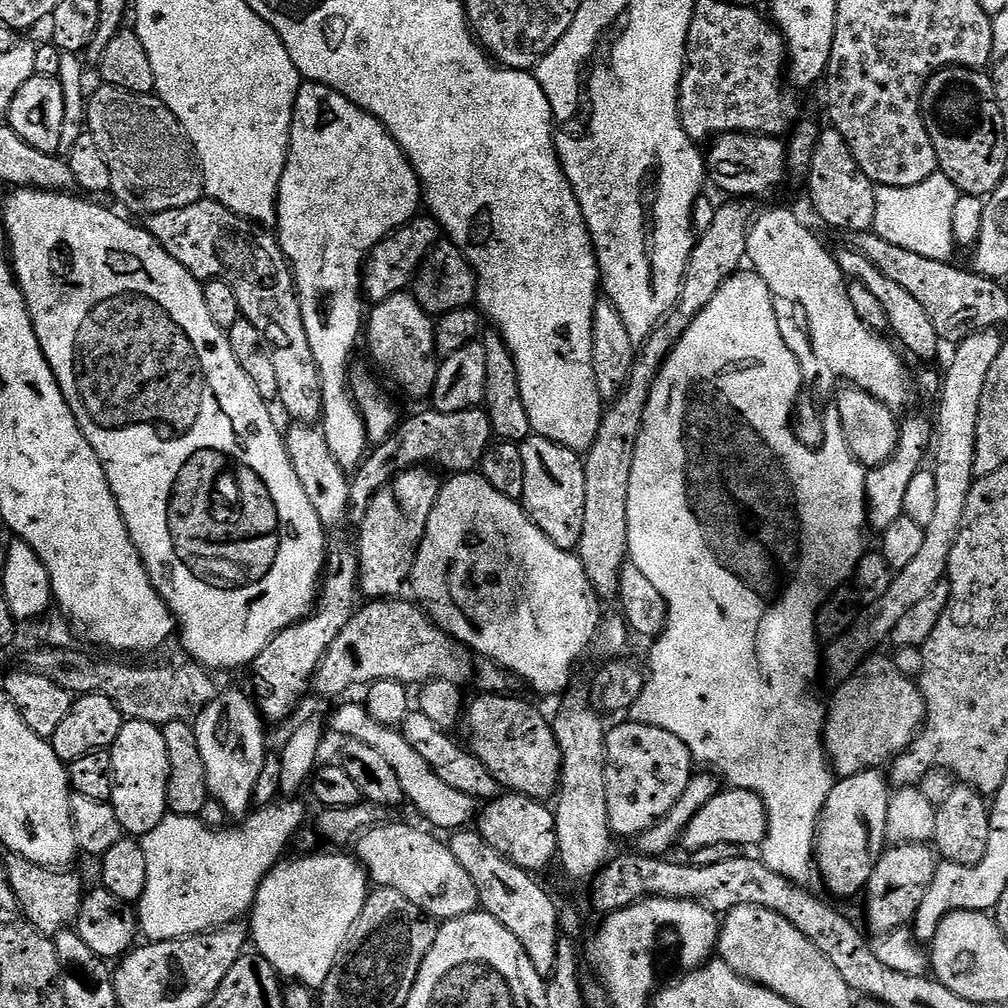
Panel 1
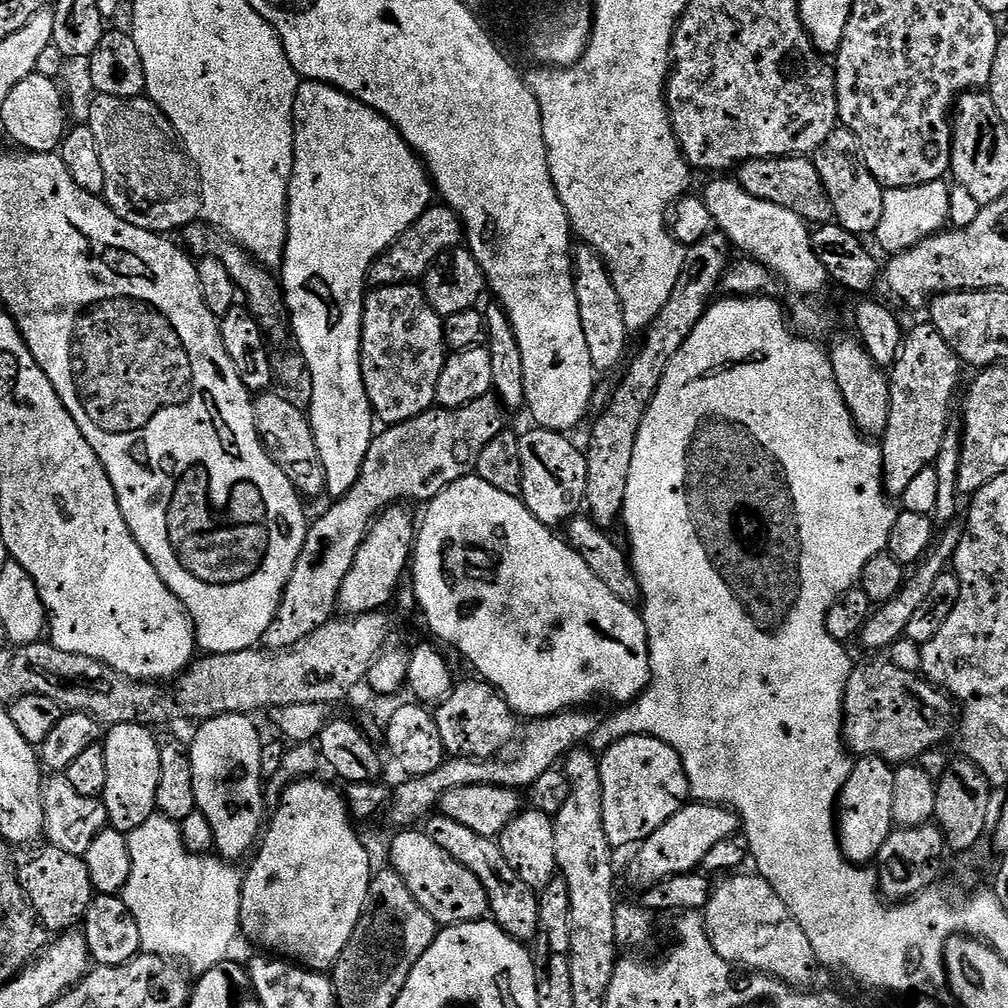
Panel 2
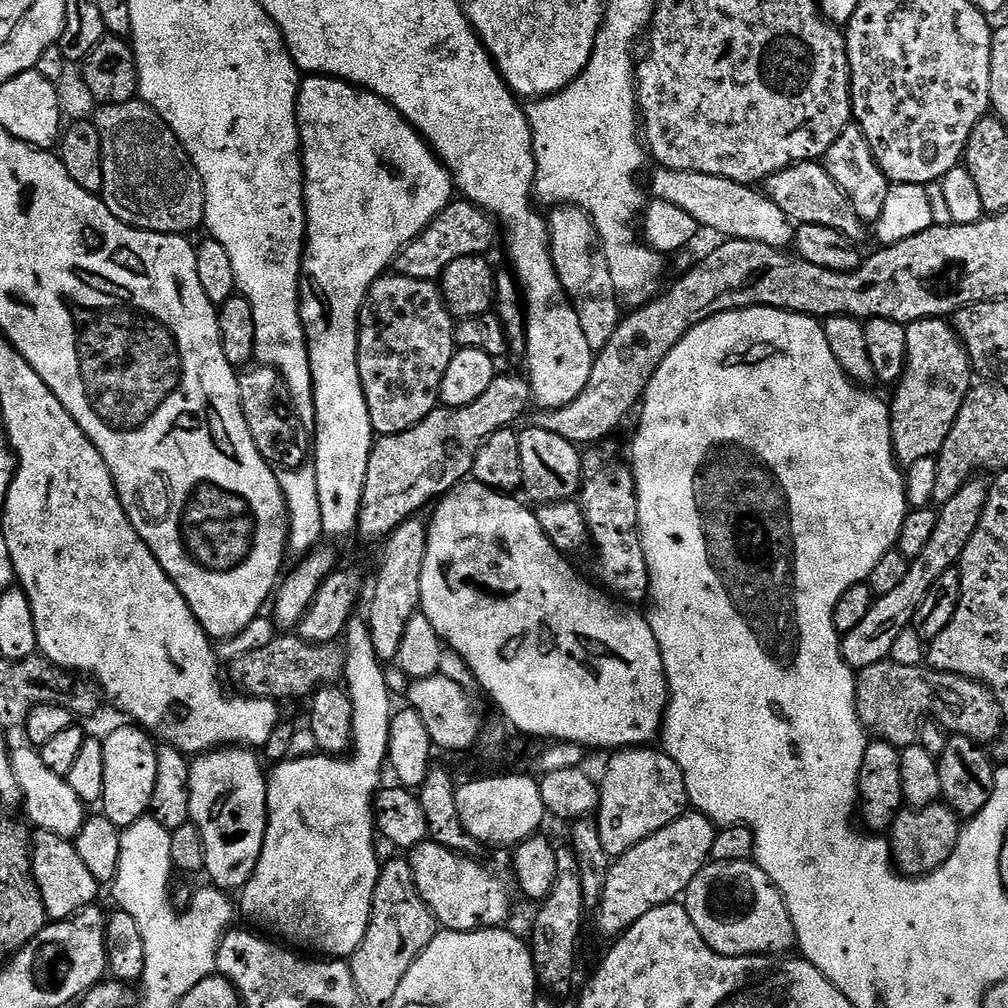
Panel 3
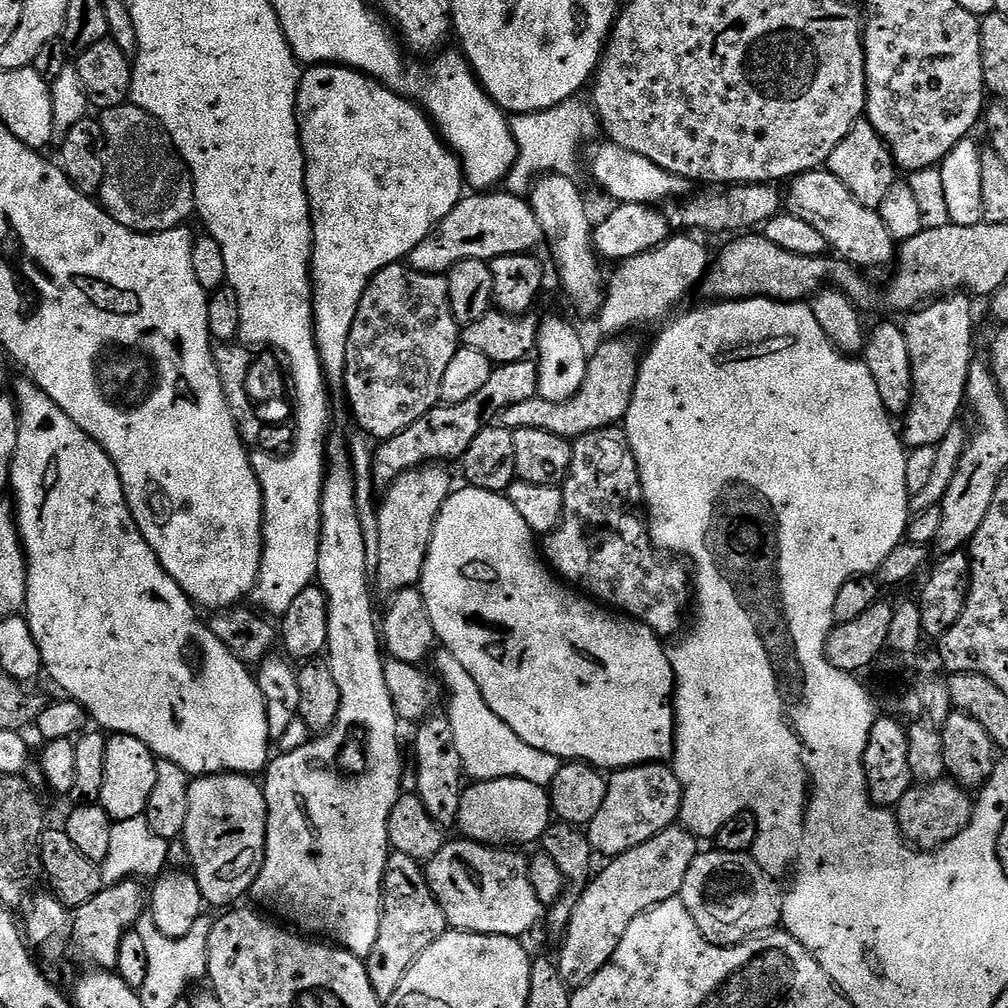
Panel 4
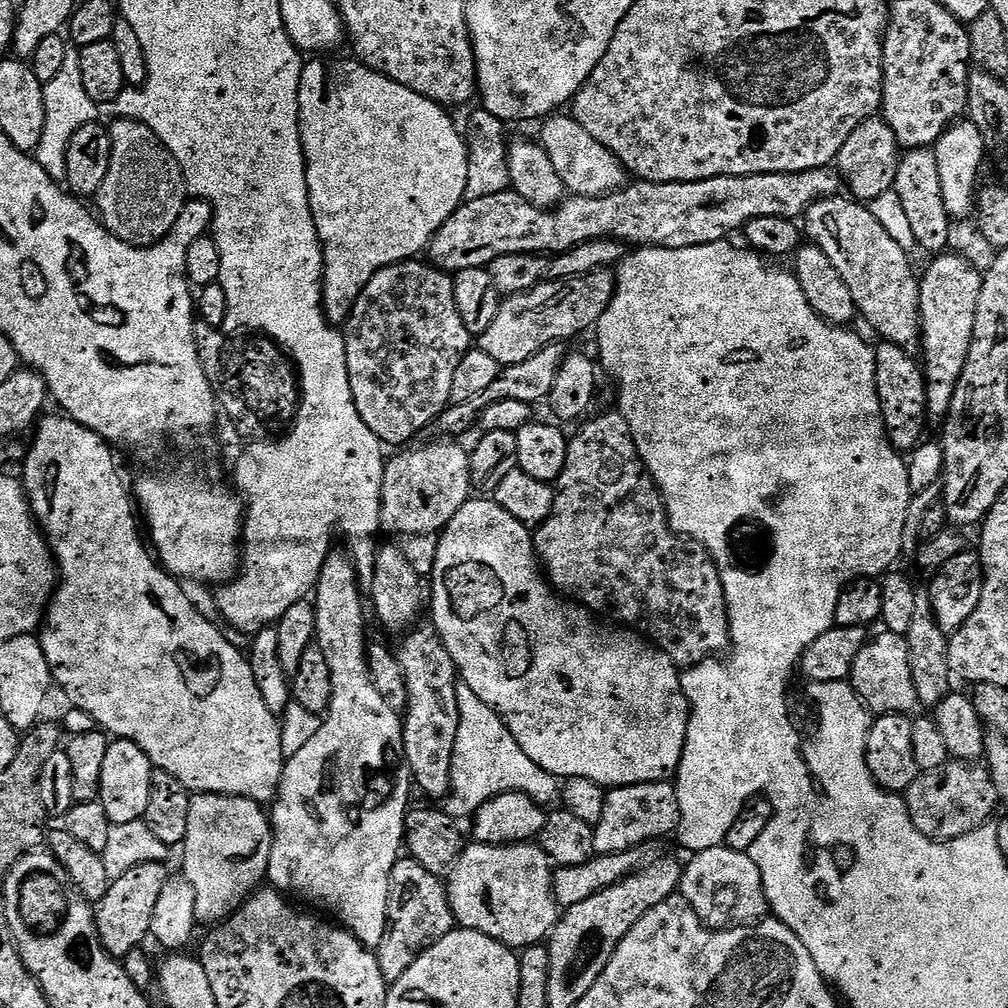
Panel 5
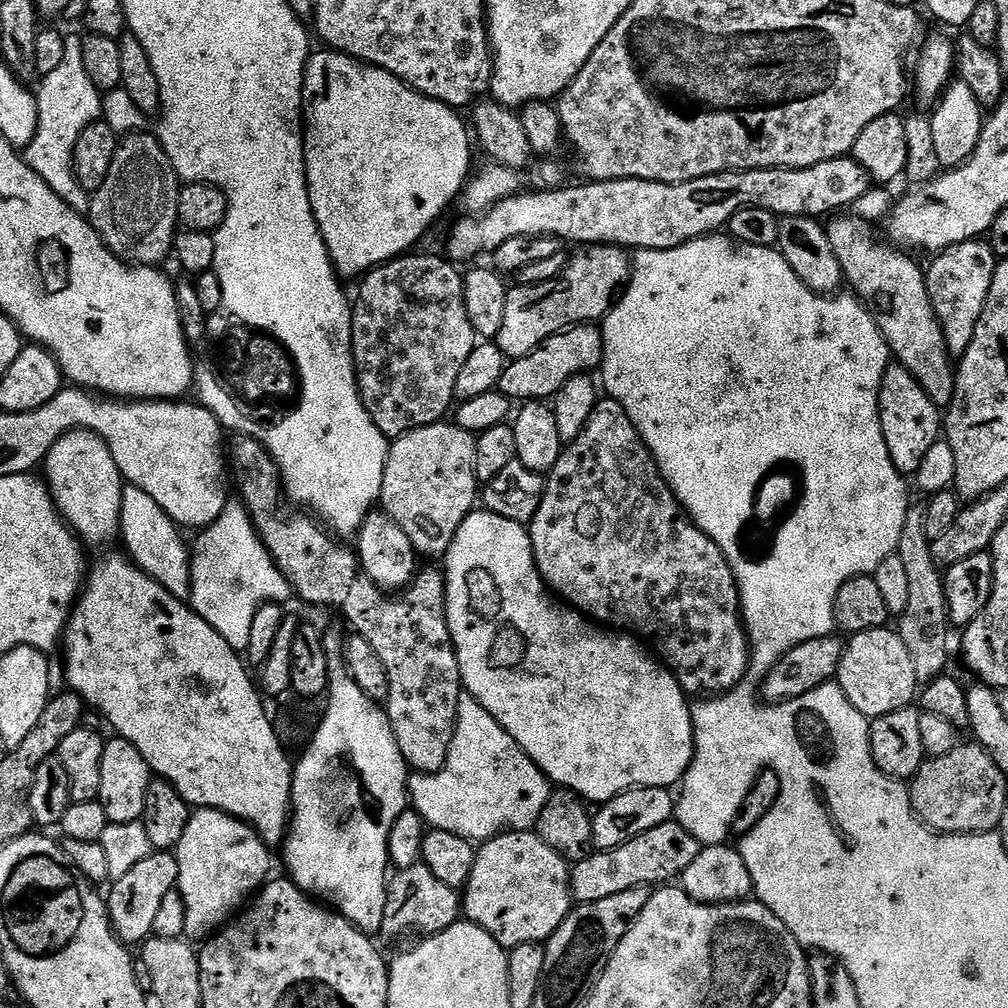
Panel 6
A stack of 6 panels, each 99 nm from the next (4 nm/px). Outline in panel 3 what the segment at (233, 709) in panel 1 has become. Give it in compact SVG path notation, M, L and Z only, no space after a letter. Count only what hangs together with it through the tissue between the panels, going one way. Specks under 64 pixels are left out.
M225 746L213 749L210 752L197 755L190 764L190 820L191 823L196 824L201 832L202 842L204 843L205 866L203 871L212 879L209 881L221 890L233 890L232 888L236 888L235 890L243 889L245 882L252 876L257 866L258 858L261 857L262 846L265 842L266 826L268 825L267 775L266 772L263 772L261 765L263 766L263 763L259 755L244 746Z

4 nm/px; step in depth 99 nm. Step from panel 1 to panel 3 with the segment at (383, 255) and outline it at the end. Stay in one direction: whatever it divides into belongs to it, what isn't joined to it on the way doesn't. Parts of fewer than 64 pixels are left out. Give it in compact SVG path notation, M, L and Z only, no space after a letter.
M456 198L424 227L422 234L415 236L396 255L394 272L397 276L436 282L446 270L446 266L450 266L450 262L467 256L484 256L491 250L495 240L498 240L498 228L493 217L483 208L477 208L463 198Z

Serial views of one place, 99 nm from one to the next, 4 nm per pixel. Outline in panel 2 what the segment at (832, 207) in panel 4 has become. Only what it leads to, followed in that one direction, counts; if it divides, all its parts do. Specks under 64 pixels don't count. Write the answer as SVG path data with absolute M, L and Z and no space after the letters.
M766 156L761 160L745 160L735 169L734 179L742 190L746 190L746 194L786 206L786 210L794 210L794 214L801 216L805 222L819 226L833 219L826 186L822 186L822 178L818 178L815 163L808 156Z

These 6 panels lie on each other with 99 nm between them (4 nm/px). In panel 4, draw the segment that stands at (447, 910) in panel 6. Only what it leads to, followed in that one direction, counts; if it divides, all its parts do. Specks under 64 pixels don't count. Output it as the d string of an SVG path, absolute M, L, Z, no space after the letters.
M392 852L384 871L384 902L380 909L378 942L374 942L374 950L366 957L370 984L381 1002L394 998L394 990L402 986L402 978L406 978L410 966L414 966L421 954L430 950L432 943L447 931L448 919L430 890L421 861L401 852Z

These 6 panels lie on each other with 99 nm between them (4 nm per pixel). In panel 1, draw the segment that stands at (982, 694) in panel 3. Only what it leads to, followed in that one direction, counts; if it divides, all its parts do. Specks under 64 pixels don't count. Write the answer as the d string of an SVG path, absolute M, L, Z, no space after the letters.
M880 655L863 660L852 677L837 687L840 689L833 694L832 701L827 701L822 733L824 755L837 777L887 765L911 746L924 726L926 709L919 683L902 674L895 659Z

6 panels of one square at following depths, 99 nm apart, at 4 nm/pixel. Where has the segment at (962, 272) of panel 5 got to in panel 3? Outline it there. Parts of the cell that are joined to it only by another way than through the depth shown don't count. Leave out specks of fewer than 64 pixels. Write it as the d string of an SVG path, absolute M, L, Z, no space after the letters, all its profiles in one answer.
M947 319L919 320L907 325L907 330L908 357L900 383L895 385L896 393L890 399L892 452L901 466L918 462L918 458L940 455L942 442L946 442L946 434L950 434L950 426L954 426L966 394L974 387L968 351Z

